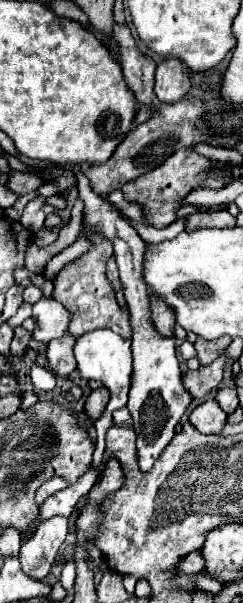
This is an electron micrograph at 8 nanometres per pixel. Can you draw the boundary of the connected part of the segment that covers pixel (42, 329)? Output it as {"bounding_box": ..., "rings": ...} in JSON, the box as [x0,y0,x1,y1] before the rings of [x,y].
{"bounding_box":[32,298,70,342],"rings":[[[42,298],[40,302],[36,302],[32,306],[32,318],[36,322],[32,340],[36,342],[50,342],[64,336],[70,322],[70,314],[66,314],[66,308],[62,308],[52,298]]]}

